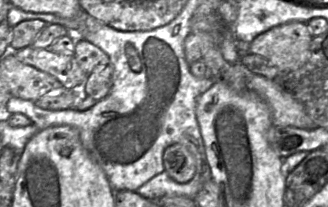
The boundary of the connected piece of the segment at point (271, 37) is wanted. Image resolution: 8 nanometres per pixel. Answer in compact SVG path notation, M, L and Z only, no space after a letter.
M289 22L256 36L248 51L260 55L281 70L296 70L309 57L312 34L304 22Z

